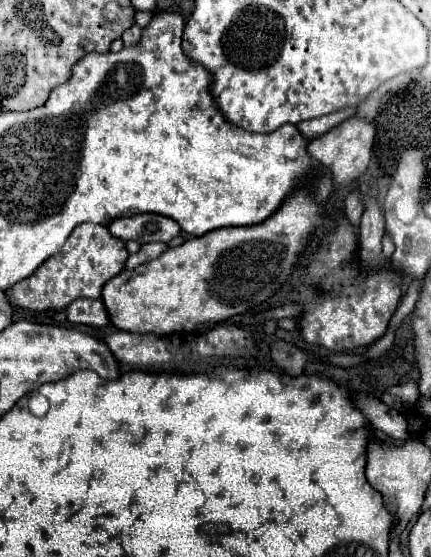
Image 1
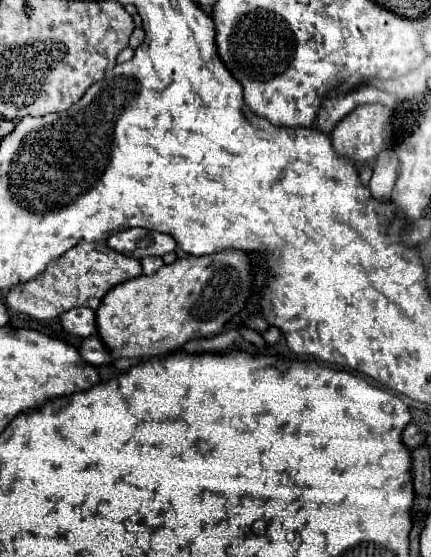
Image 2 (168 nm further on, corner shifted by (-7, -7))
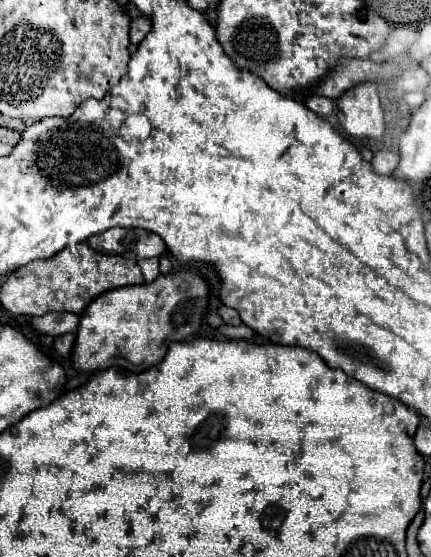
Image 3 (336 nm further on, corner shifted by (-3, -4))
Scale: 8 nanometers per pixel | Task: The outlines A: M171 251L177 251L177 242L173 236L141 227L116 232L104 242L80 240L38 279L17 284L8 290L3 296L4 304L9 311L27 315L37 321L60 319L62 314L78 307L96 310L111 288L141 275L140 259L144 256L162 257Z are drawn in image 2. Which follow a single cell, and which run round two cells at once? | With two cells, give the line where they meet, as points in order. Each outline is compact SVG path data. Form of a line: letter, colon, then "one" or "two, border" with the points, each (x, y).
A: two, border (106, 241), (112, 249), (139, 260)

